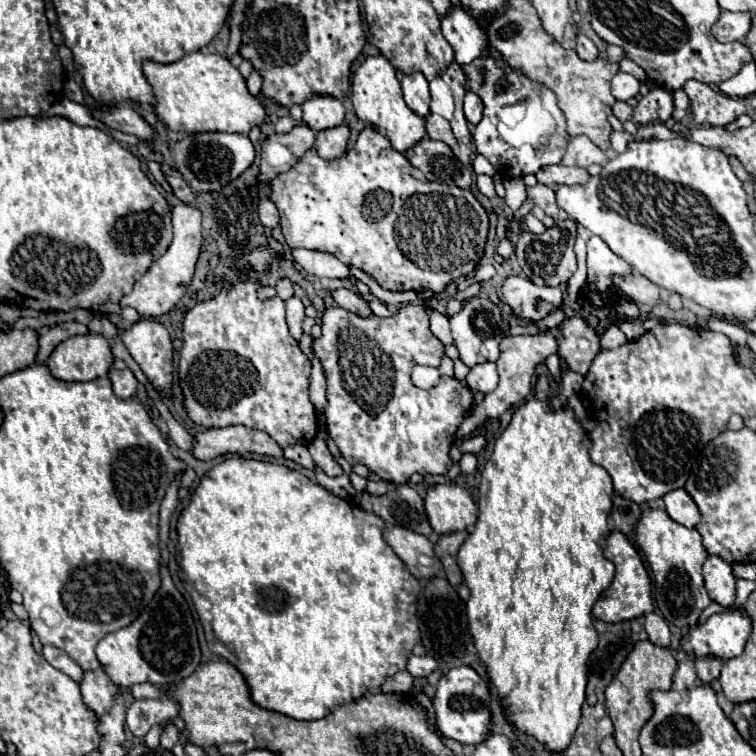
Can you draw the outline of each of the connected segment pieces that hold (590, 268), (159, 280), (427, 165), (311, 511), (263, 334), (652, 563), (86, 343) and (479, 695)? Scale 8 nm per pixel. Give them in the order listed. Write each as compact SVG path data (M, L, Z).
M593 235L587 241L587 285L595 285L603 295L613 295L617 289L611 285L611 277L627 273L631 273L631 267L601 237Z
M179 203L177 207L173 207L171 215L173 215L173 241L171 241L167 253L163 257L159 257L155 263L151 263L151 267L147 269L143 279L139 279L135 283L133 291L121 299L121 307L133 307L141 317L159 317L163 313L169 313L175 307L175 303L183 297L183 293L193 277L193 271L195 271L195 263L199 257L197 251L203 241L201 213L193 205Z
M421 139L411 149L405 151L405 157L417 167L429 181L457 183L461 189L469 189L471 177L469 171L459 165L453 151L443 141Z
M229 457L203 475L197 491L191 495L189 505L181 511L177 519L177 547L181 553L179 577L193 599L199 621L211 629L219 643L235 653L237 659L233 661L233 665L239 669L245 683L249 685L251 701L255 705L289 715L293 719L321 719L339 703L357 699L365 695L365 691L371 687L381 687L387 677L395 675L405 667L413 645L419 641L417 607L413 601L417 599L421 585L405 569L403 561L393 553L393 549L383 541L383 527L385 523L377 515L359 511L357 505L351 505L349 501L327 493L321 485L311 483L305 475L285 465L273 465L245 457Z
M251 279L227 281L221 291L203 303L191 307L183 319L183 349L179 359L179 387L183 391L183 409L189 419L203 427L245 425L269 433L279 447L309 445L317 431L315 407L309 399L311 363L301 353L285 323L285 305L279 297L259 299L263 285Z
M647 507L635 525L635 541L649 563L655 607L663 619L681 629L697 623L701 611L711 603L703 587L701 565L707 559L707 551L701 545L699 531L675 523L663 509Z
M75 335L53 349L47 365L53 377L61 381L93 381L107 375L113 353L103 335Z
M467 665L449 669L449 673L445 673L439 679L437 691L433 697L439 731L449 739L459 741L461 745L477 745L477 743L485 741L487 725L489 725L489 717L491 717L489 705L491 705L491 695L489 695L485 681L475 673L475 669L471 669Z

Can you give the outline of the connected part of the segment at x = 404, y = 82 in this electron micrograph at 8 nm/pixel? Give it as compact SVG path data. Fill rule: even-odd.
M413 73L413 75L405 75L401 79L401 87L403 87L403 97L407 107L417 113L421 119L427 119L431 109L431 95L429 95L429 83L425 81L425 77L421 73Z

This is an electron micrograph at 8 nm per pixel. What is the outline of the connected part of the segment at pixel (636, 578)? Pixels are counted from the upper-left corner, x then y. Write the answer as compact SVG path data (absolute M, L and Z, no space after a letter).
M613 531L607 539L607 547L605 547L605 557L609 561L613 561L615 565L615 579L609 585L609 589L599 597L599 601L593 607L593 615L599 621L605 623L619 623L619 621L627 621L627 619L635 619L641 617L645 613L653 611L653 603L651 603L651 581L649 575L643 567L641 555L635 551L635 547L625 539L625 535Z

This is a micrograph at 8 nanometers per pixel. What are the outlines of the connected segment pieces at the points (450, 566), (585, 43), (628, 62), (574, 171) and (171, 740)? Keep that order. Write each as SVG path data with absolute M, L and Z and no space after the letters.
M459 531L459 533L451 533L451 535L439 535L439 539L435 543L435 555L443 563L443 571L447 575L447 581L453 587L457 587L463 579L461 571L457 567L457 551L465 543L467 535L469 535L467 531Z
M583 33L577 35L577 49L575 49L575 51L577 51L577 55L579 55L583 61L595 61L597 55L599 55L595 43L593 43L591 39L587 39Z
M624 58L619 63L619 70L622 72L626 72L629 74L632 74L634 77L636 77L641 82L646 81L647 75L641 67L639 67L633 60L629 58Z
M547 165L547 167L541 167L537 173L535 173L537 181L555 189L555 187L561 187L561 185L573 185L573 183L587 183L589 179L589 173L587 169L581 169L581 167L565 167L565 165Z
M169 725L169 727L165 727L163 733L161 733L161 745L159 745L159 747L163 747L165 751L171 751L177 741L179 741L179 729L173 727L173 725Z

